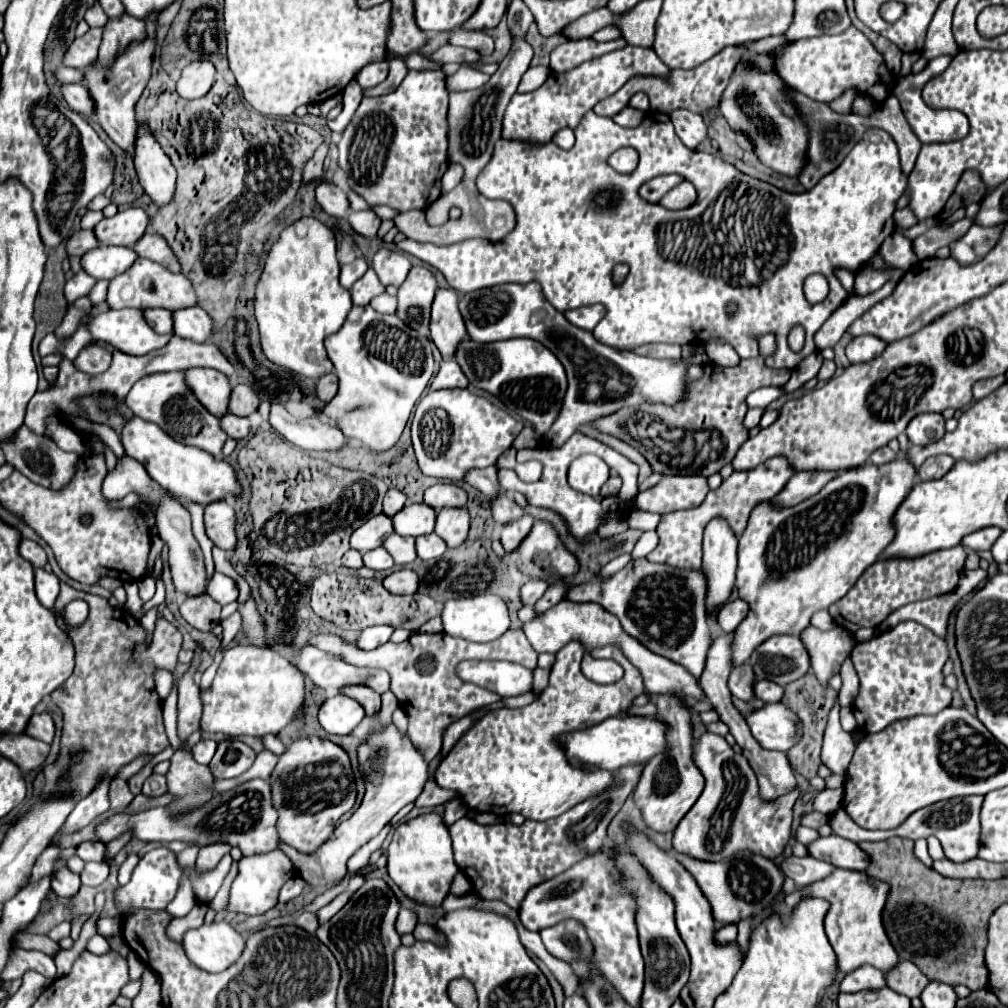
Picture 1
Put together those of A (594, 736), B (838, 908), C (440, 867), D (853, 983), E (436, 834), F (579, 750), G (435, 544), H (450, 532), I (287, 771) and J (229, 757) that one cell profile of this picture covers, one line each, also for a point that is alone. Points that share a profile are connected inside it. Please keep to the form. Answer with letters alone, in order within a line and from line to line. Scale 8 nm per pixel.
A F
B
C E
D
G
H
I
J

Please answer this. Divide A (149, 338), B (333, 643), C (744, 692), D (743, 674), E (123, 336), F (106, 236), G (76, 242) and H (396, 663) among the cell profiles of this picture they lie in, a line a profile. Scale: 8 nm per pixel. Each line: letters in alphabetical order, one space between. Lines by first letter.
A E
B H
C D
F
G

